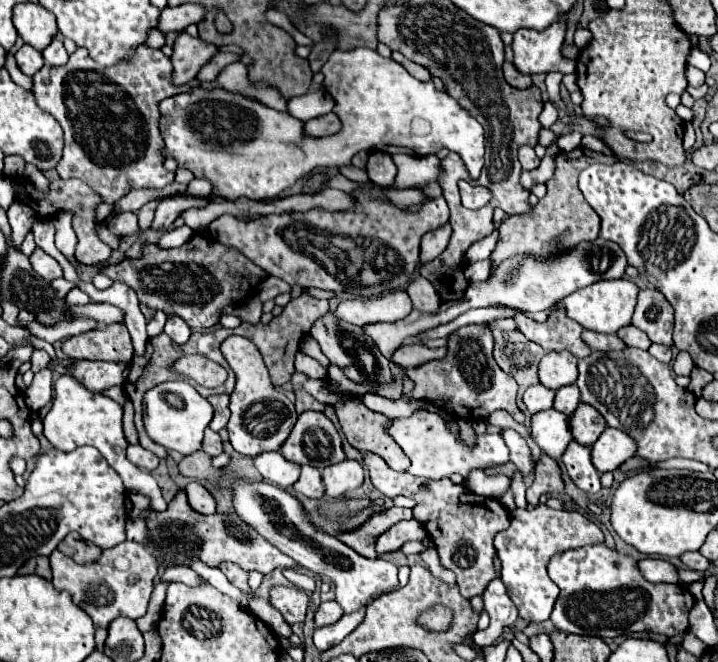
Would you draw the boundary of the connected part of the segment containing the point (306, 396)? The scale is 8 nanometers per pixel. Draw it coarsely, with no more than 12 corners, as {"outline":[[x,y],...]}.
{"outline":[[296,389],[296,409],[304,413],[324,411],[326,403],[316,401],[304,389]]}

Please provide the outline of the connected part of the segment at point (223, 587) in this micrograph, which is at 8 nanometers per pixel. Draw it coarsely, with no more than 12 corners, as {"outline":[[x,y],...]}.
{"outline":[[192,561],[198,575],[208,579],[218,591],[242,601],[248,607],[246,597],[238,587],[226,579],[220,569],[208,567],[202,561]]}

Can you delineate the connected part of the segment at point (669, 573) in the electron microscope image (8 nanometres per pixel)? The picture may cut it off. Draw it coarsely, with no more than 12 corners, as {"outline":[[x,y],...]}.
{"outline":[[664,559],[638,561],[642,575],[652,583],[678,583],[676,567]]}

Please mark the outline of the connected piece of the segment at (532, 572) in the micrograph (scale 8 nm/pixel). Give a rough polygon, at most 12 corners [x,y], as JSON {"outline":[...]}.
{"outline":[[516,509],[494,537],[520,617],[550,619],[546,571],[566,549],[604,543],[582,513]]}

